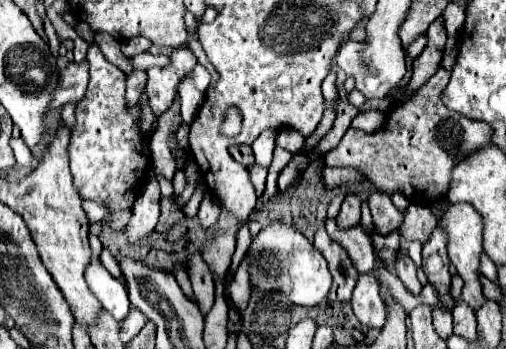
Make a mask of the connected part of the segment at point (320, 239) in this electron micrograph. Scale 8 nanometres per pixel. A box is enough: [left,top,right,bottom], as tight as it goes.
[313,227,357,301]

